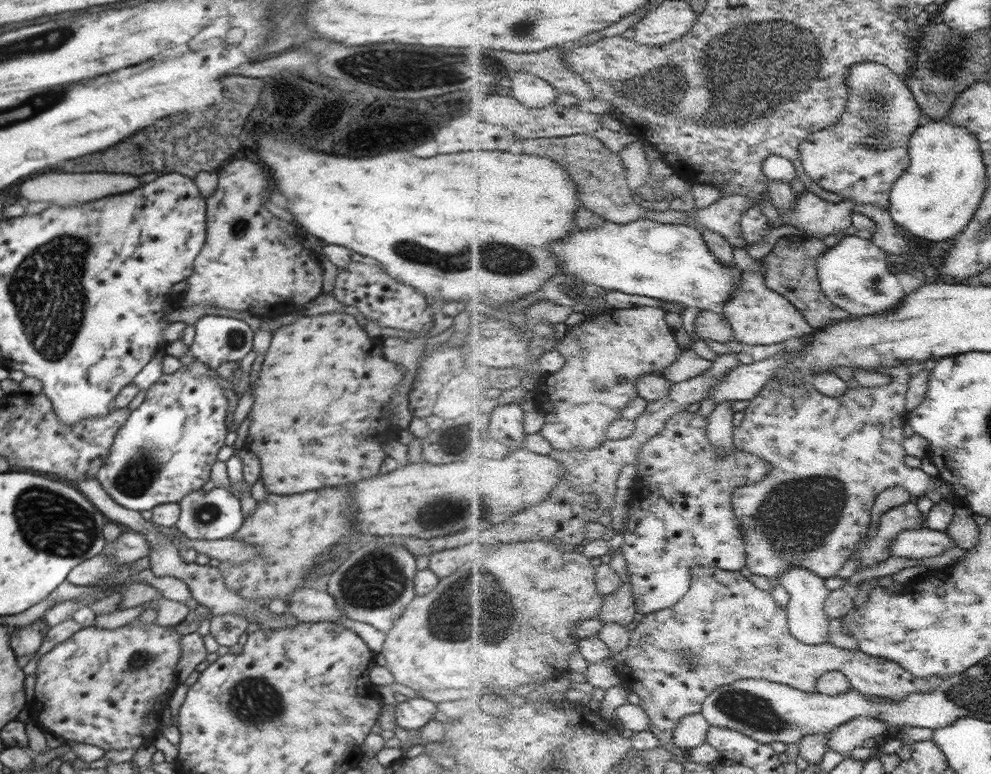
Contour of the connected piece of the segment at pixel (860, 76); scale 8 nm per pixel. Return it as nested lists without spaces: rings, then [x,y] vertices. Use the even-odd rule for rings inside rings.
[[[879,62],[857,64],[849,72],[851,99],[838,124],[812,134],[801,143],[807,173],[824,188],[855,200],[891,208],[894,185],[911,167],[914,130],[922,118],[909,78]]]

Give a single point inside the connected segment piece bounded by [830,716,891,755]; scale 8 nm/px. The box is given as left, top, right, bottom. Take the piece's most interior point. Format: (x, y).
(848, 737)

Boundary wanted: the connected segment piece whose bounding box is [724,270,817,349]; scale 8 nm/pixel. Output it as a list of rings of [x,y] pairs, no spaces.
[[[750,270],[741,272],[744,272],[744,275],[741,275],[741,285],[726,305],[724,316],[732,323],[736,340],[743,343],[747,349],[759,344],[786,342],[794,336],[802,338],[817,332],[817,328],[808,322],[804,314],[786,296],[767,285],[765,274]]]

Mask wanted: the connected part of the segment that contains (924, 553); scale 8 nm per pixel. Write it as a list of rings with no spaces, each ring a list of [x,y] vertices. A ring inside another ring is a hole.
[[[928,528],[910,529],[900,533],[893,543],[893,556],[904,558],[932,558],[944,550],[954,548],[956,542],[946,531]]]

